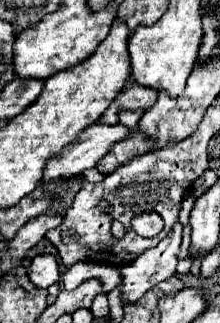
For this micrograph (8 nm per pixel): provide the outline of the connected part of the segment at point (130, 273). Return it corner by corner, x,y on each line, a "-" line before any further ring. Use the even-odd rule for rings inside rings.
175,223
169,235
157,247
147,249
145,253
141,253
141,257
121,267
123,303
135,303
147,289
151,289
159,281
169,279
175,273
181,251
181,233
183,225

